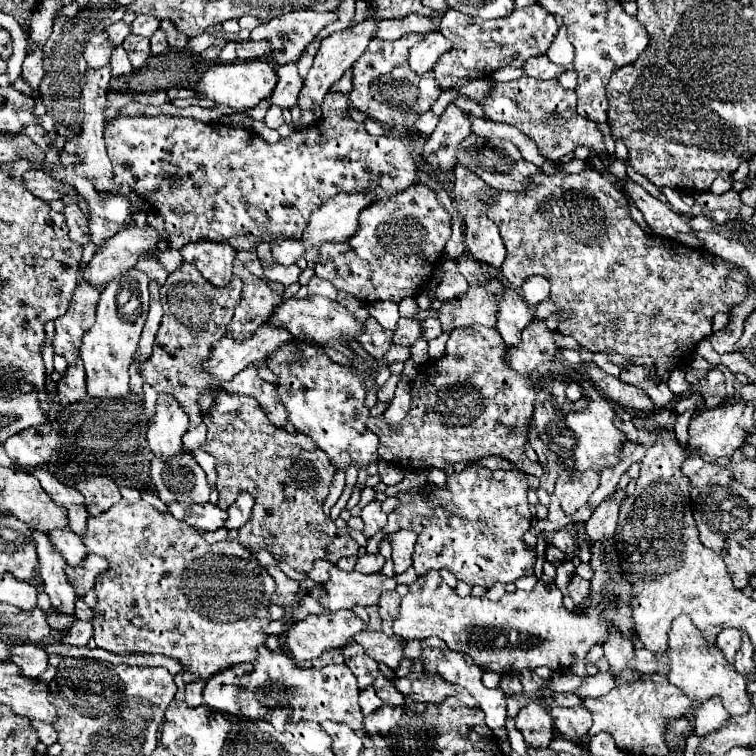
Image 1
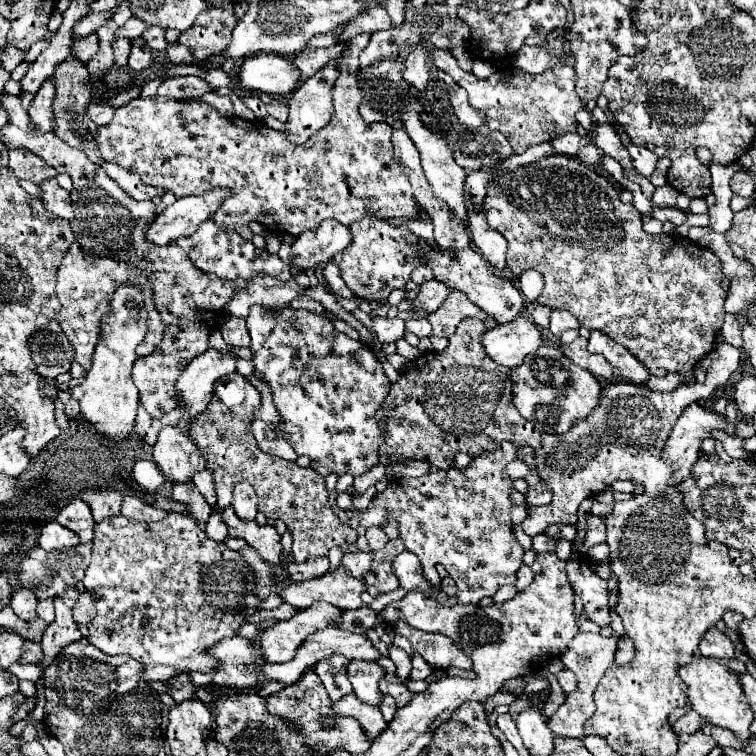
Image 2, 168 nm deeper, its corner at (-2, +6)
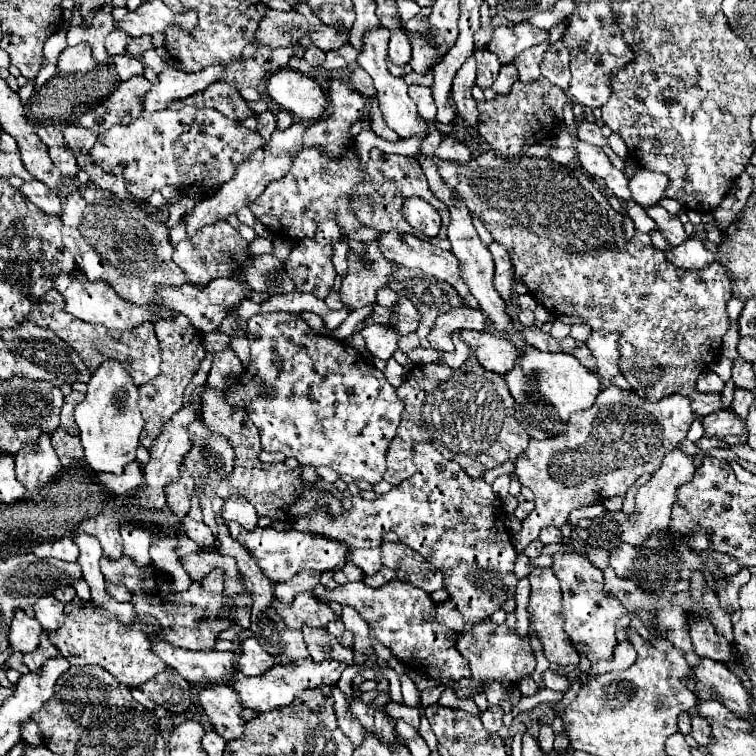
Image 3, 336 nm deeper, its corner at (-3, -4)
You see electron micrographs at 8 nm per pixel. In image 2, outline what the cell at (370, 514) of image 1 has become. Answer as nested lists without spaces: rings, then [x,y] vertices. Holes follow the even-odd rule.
[[[368,527],[366,529],[366,539],[368,539],[370,551],[378,551],[388,543],[388,535],[380,527]]]

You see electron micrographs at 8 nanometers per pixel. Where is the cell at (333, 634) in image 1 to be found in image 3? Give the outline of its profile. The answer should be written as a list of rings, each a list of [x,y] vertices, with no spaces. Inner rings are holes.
[[[255,637],[245,639],[241,643],[241,659],[237,667],[243,675],[263,675],[265,671],[269,671],[269,667],[275,667],[275,665],[277,665],[277,659],[273,659],[273,655],[269,655]]]

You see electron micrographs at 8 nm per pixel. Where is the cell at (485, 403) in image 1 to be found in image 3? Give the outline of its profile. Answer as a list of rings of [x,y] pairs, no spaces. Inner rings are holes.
[[[471,355],[459,369],[451,369],[445,363],[415,365],[407,373],[405,381],[397,387],[397,395],[403,399],[405,409],[397,427],[397,435],[393,437],[393,443],[387,451],[387,471],[383,475],[383,479],[393,486],[409,479],[417,471],[411,455],[417,443],[433,443],[433,447],[445,459],[457,461],[469,477],[483,477],[487,469],[493,469],[505,461],[515,461],[529,445],[531,437],[515,419],[515,401],[509,395],[505,379],[497,373],[485,371],[475,355]]]

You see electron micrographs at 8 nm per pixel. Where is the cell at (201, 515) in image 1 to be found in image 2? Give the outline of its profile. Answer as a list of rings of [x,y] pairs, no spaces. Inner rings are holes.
[[[232,507],[224,509],[224,521],[228,525],[228,535],[244,539],[250,547],[258,551],[258,555],[272,563],[282,565],[282,543],[274,525],[258,525],[256,521],[242,521],[236,517]]]

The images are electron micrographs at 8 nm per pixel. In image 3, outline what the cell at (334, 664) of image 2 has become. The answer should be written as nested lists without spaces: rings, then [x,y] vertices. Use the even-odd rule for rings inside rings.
[[[333,685],[331,687],[331,695],[335,699],[335,717],[337,717],[339,729],[343,729],[349,735],[349,739],[353,741],[353,745],[359,747],[361,741],[363,741],[363,735],[361,735],[363,729],[361,729],[361,723],[357,723],[353,719],[353,713],[349,709],[349,703],[345,701],[345,693],[337,685]]]

